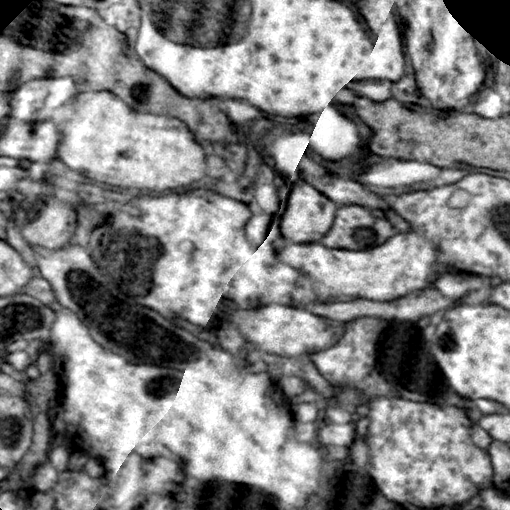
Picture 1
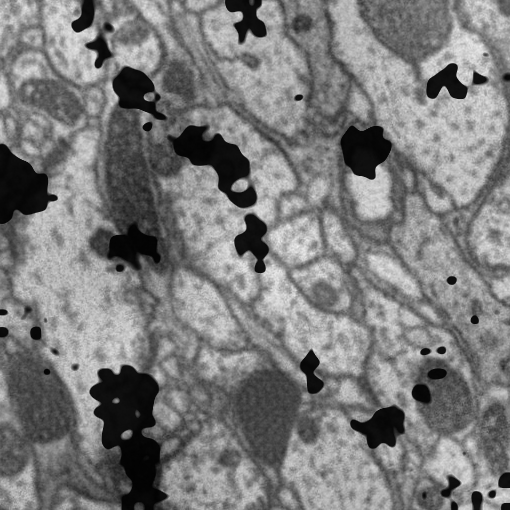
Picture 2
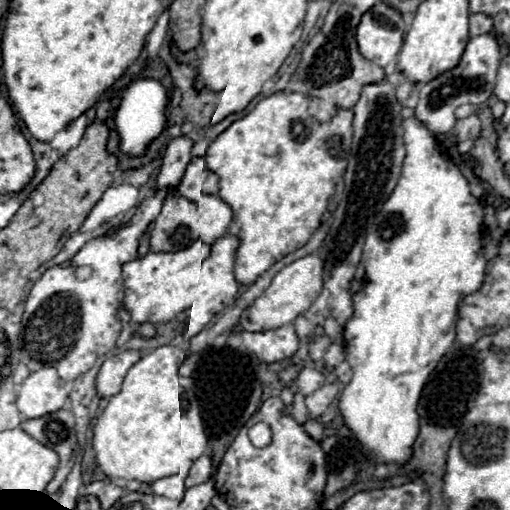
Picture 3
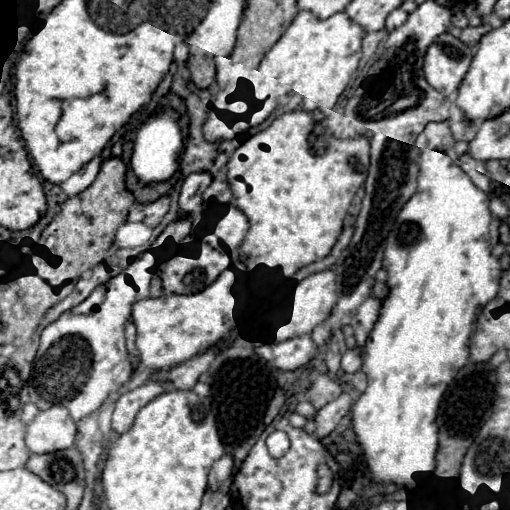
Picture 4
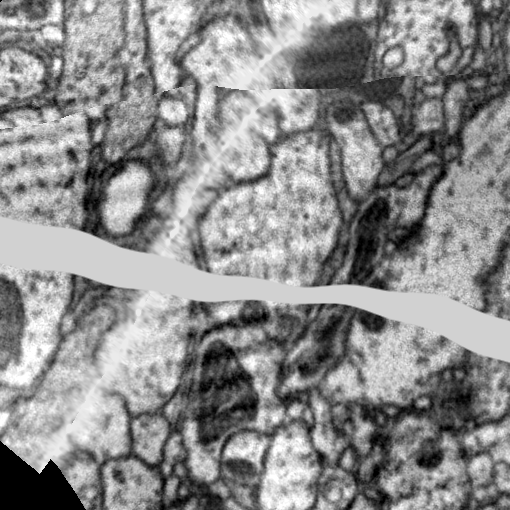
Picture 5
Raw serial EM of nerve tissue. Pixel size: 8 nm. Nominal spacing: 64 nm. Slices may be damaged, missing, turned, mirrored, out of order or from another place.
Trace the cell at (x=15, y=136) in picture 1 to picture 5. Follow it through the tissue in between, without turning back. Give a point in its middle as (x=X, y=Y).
(x=150, y=432)

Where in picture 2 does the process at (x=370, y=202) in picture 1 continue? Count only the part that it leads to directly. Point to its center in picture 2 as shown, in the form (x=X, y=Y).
(x=338, y=242)

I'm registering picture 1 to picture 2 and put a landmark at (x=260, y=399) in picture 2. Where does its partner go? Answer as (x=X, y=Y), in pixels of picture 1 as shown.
(x=393, y=355)

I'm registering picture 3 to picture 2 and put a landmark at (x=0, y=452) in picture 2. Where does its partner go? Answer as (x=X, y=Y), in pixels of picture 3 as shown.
(x=486, y=444)

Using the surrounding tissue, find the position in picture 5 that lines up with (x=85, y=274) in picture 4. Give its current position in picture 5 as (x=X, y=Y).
(x=124, y=56)

